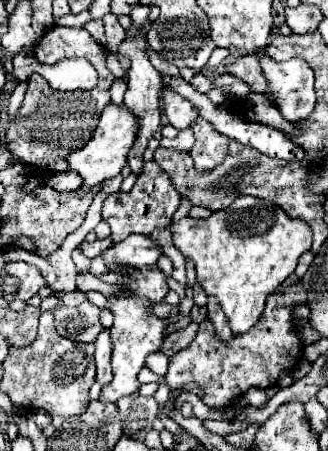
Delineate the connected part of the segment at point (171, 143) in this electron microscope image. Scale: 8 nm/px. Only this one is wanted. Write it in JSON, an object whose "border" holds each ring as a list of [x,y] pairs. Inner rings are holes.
{"border":[[[187,128],[183,132],[177,134],[177,138],[169,140],[169,138],[161,138],[160,146],[164,148],[177,148],[177,150],[191,150],[193,148],[193,132]]]}

